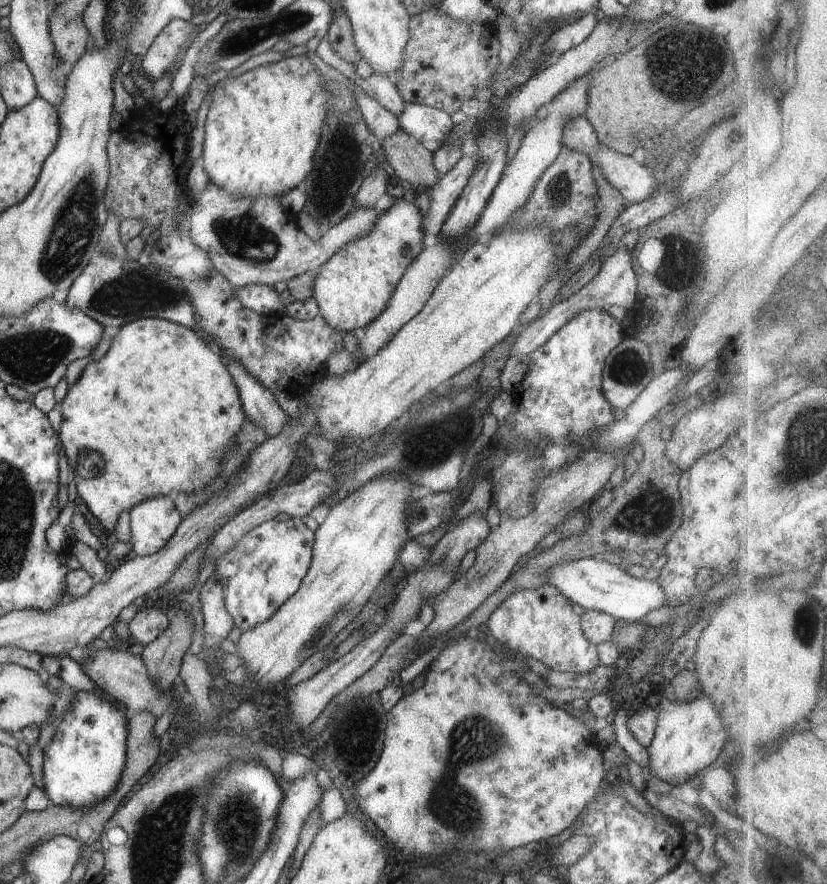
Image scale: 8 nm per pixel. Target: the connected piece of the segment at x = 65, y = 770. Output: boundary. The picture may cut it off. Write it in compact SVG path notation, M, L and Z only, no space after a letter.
M78 691L77 699L71 704L66 714L63 714L60 722L55 724L55 732L52 743L43 754L43 773L44 773L44 790L48 793L52 802L55 805L60 805L63 807L70 807L73 809L87 809L88 807L96 806L98 803L105 801L109 796L116 790L118 783L120 782L124 766L126 766L127 761L127 726L128 718L125 717L126 708L118 703L116 700L114 703L110 699L104 699L103 694L97 695L95 691Z

